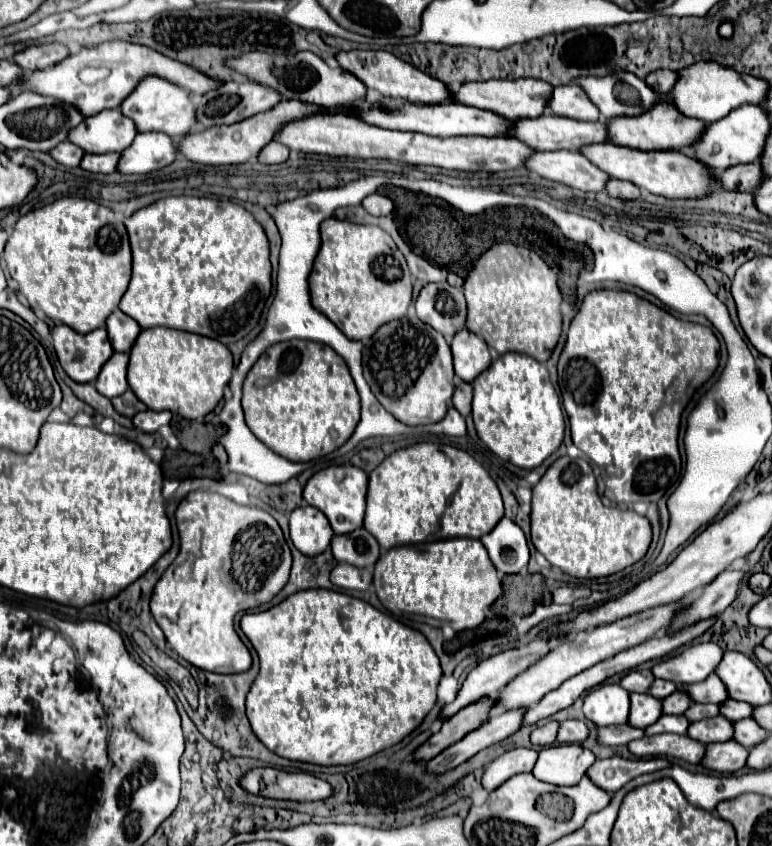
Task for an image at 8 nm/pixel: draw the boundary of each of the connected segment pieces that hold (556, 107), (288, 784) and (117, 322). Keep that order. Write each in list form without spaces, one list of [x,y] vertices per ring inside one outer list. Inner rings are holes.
[[[579,84],[557,86],[553,92],[553,100],[549,100],[549,110],[557,116],[569,116],[575,120],[595,122],[599,118],[597,106],[589,100]]]
[[[279,768],[249,770],[241,784],[245,784],[247,792],[281,800],[313,802],[333,796],[333,786],[329,782],[307,772],[285,772]]]
[[[115,310],[107,320],[107,332],[115,352],[129,352],[141,332],[141,326],[131,316]]]

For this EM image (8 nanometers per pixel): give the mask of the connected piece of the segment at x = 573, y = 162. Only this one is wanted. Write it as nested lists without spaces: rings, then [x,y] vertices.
[[[535,152],[529,158],[527,168],[547,180],[585,192],[603,192],[609,182],[609,174],[599,170],[579,152]]]

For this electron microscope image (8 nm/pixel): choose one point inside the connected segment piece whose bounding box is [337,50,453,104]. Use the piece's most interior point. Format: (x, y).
(393, 78)

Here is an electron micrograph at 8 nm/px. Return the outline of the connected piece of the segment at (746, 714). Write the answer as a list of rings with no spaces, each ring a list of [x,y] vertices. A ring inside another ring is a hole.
[[[727,700],[725,704],[721,704],[721,714],[733,722],[743,720],[743,718],[751,718],[753,716],[753,704],[739,702],[739,700]]]

